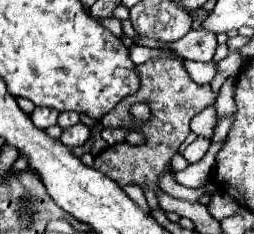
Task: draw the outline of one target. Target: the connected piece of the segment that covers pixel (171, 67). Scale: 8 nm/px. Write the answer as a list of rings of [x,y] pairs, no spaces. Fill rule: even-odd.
[[[158,58],[158,60],[150,60],[146,64],[138,66],[138,78],[140,78],[140,90],[126,96],[124,100],[118,102],[116,108],[112,108],[110,112],[102,117],[100,123],[103,127],[126,127],[130,114],[128,108],[136,102],[148,102],[152,108],[152,118],[140,126],[140,132],[148,138],[144,146],[132,146],[132,144],[116,144],[116,146],[108,146],[104,152],[100,152],[94,158],[92,168],[100,170],[102,174],[108,174],[118,186],[148,186],[154,194],[162,192],[158,180],[170,172],[172,172],[172,156],[178,152],[180,144],[184,142],[184,138],[190,134],[190,120],[194,114],[198,114],[200,110],[204,110],[208,104],[212,104],[216,100],[216,94],[210,90],[208,84],[200,86],[196,82],[192,82],[192,78],[188,76],[188,72],[184,70],[182,62],[178,58]]]

